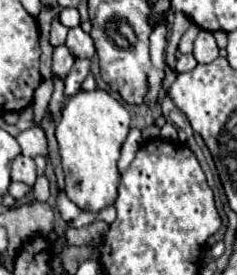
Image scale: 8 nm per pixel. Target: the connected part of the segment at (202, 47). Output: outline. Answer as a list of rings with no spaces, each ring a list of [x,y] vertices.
[[[200,29],[196,41],[194,41],[194,51],[192,51],[194,59],[198,63],[212,63],[216,57],[218,57],[218,45],[212,37],[210,31],[204,31]]]

